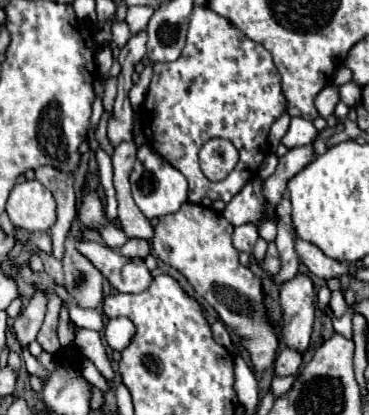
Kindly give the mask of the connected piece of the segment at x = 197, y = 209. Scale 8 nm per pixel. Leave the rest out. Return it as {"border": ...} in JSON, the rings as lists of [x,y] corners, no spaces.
{"border":[[[187,201],[187,203],[181,205],[181,209],[177,213],[159,217],[159,223],[155,227],[155,235],[151,239],[151,255],[161,259],[165,265],[177,269],[189,281],[195,295],[199,299],[203,299],[207,305],[211,305],[219,313],[221,321],[239,335],[239,339],[241,339],[239,345],[241,345],[241,349],[245,349],[249,353],[255,369],[265,371],[273,365],[279,341],[273,333],[271,323],[267,321],[267,315],[265,315],[261,283],[247,267],[241,267],[239,251],[231,245],[231,233],[233,233],[233,225],[221,213],[217,213],[209,207],[203,207],[199,203],[189,203]]]}

